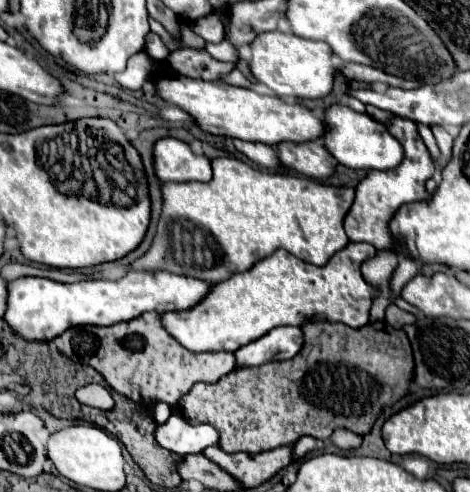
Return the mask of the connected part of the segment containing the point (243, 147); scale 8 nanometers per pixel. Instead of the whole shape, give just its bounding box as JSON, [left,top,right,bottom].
[234,140,282,170]

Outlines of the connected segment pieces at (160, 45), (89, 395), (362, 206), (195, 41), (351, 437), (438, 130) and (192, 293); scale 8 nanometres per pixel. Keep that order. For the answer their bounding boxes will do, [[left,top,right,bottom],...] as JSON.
[[146,32,164,60],[76,384,114,410],[344,116,434,250],[182,26,206,48],[330,428,362,450],[430,124,454,158],[4,272,210,342]]

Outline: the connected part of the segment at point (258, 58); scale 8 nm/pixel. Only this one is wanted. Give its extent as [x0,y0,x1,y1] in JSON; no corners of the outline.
[250,32,336,98]

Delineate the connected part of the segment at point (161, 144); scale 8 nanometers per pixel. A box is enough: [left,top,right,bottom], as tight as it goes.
[154,138,212,182]

